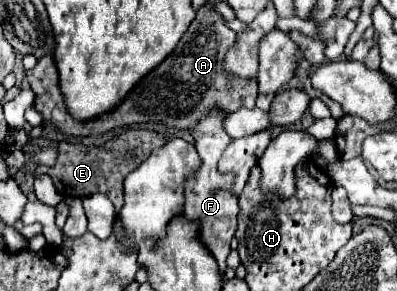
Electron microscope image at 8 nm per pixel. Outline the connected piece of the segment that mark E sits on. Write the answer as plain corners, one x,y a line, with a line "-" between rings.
126,129
122,135
106,141
104,145
82,145
82,143
68,143
62,141
58,143
58,161
52,167
36,167
36,175
48,173
64,197
88,197
94,193
106,195
114,207
116,213
122,209
124,203
124,191
122,191
122,181
124,177
134,171
142,161
150,157
150,153
158,147
162,147
166,139
160,133
146,131
146,129

